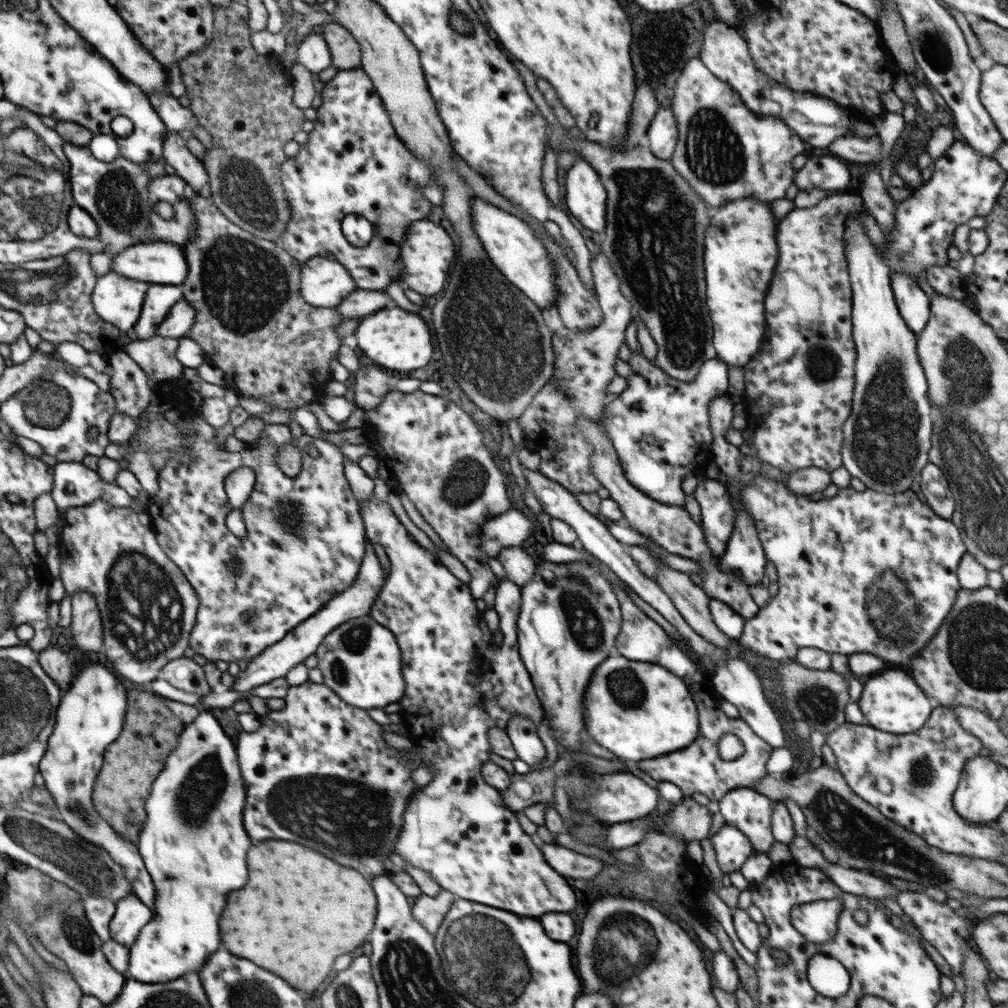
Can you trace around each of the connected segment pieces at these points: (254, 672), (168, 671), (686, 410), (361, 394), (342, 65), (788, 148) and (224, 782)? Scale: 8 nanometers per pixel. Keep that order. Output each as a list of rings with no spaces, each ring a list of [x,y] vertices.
[[[370,542],[366,547],[366,554],[363,556],[363,562],[359,568],[355,581],[349,585],[346,591],[341,592],[331,598],[316,614],[301,622],[293,631],[291,631],[280,642],[273,644],[262,651],[256,658],[252,659],[244,671],[239,671],[235,676],[235,685],[231,690],[237,692],[249,692],[254,690],[257,686],[266,684],[272,679],[285,677],[286,673],[294,668],[297,664],[304,662],[308,656],[312,656],[322,645],[324,637],[332,632],[339,624],[350,620],[351,618],[358,618],[368,615],[371,612],[372,605],[385,583],[385,578],[382,569],[382,564],[378,561],[378,556],[374,551],[374,547]]]
[[[185,656],[170,661],[166,664],[166,668],[162,667],[158,678],[168,681],[172,686],[184,692],[192,692],[204,697],[212,691],[204,678],[203,666]]]
[[[633,352],[627,363],[632,370],[625,378],[627,387],[609,401],[603,414],[607,436],[613,442],[625,477],[638,491],[658,502],[685,508],[682,480],[714,462],[709,408],[715,398],[728,390],[729,364],[716,356],[706,360],[692,382],[684,382],[662,372],[642,353]]]
[[[361,366],[354,374],[355,400],[354,403],[364,411],[374,408],[388,394],[388,376],[378,366]]]
[[[337,23],[324,24],[321,35],[327,42],[334,67],[346,70],[361,66],[361,48],[349,30]]]
[[[698,56],[686,63],[682,74],[675,81],[670,108],[677,120],[679,137],[669,161],[708,206],[721,207],[746,197],[771,204],[786,197],[797,172],[792,167],[792,159],[797,154],[804,153],[804,141],[781,118],[752,112],[739,98],[739,94],[730,85],[716,78]]]
[[[207,710],[200,711],[197,718],[191,724],[186,726],[179,737],[179,746],[173,750],[170,755],[170,764],[166,764],[166,772],[162,772],[162,776],[158,775],[158,784],[153,784],[152,794],[145,804],[145,811],[149,812],[149,819],[144,821],[144,831],[137,840],[136,845],[144,857],[145,867],[149,871],[149,875],[153,879],[154,888],[157,889],[157,896],[154,899],[153,918],[149,920],[138,933],[136,940],[129,946],[129,965],[126,976],[134,980],[140,980],[146,984],[166,983],[171,980],[188,975],[188,973],[200,973],[204,962],[208,960],[208,956],[212,952],[216,952],[220,948],[220,928],[218,928],[218,920],[220,914],[226,906],[226,894],[230,890],[238,890],[248,882],[248,868],[246,868],[246,852],[250,848],[250,838],[246,834],[243,823],[243,810],[246,804],[246,789],[239,768],[238,755],[235,743],[223,732],[222,726],[218,724],[218,719],[214,718]]]

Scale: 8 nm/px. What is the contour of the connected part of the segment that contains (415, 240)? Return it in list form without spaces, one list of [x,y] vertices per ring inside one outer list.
[[[428,219],[418,220],[410,225],[408,233],[404,233],[402,242],[404,242],[402,244],[402,262],[406,268],[404,282],[408,282],[408,288],[412,288],[418,294],[426,294],[426,296],[440,292],[448,278],[448,270],[450,270],[450,264],[456,254],[454,242],[448,232]]]

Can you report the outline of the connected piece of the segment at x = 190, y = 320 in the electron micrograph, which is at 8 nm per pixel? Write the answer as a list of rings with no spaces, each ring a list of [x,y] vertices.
[[[182,298],[170,308],[167,317],[156,327],[155,334],[178,339],[186,337],[190,327],[194,324],[195,316],[195,308]]]

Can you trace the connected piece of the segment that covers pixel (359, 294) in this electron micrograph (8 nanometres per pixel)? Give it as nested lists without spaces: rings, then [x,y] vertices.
[[[357,289],[352,292],[342,303],[335,306],[338,314],[343,320],[365,317],[372,315],[386,306],[393,305],[393,301],[384,291],[368,291]]]

